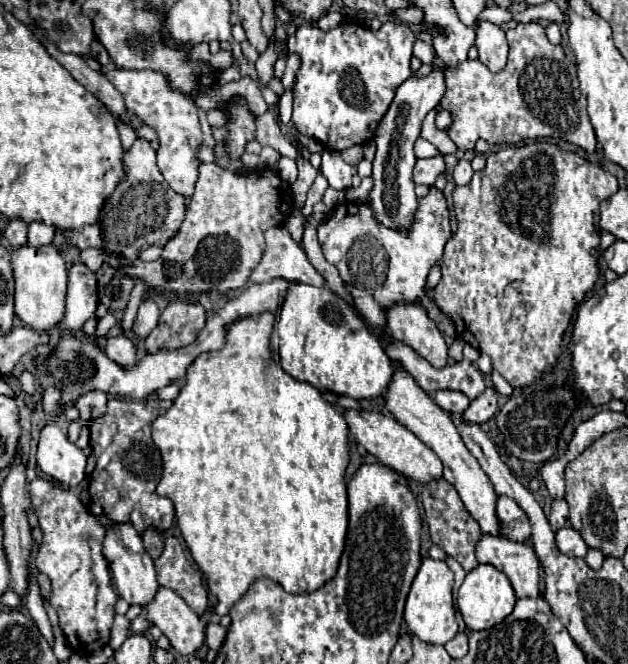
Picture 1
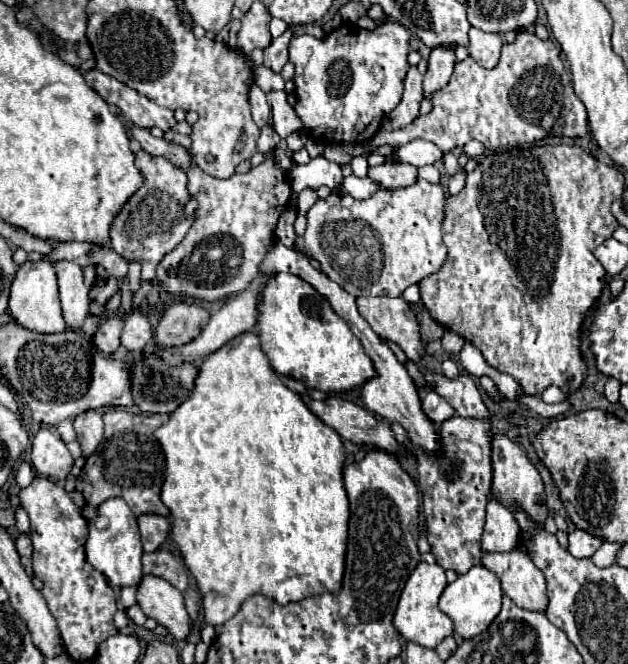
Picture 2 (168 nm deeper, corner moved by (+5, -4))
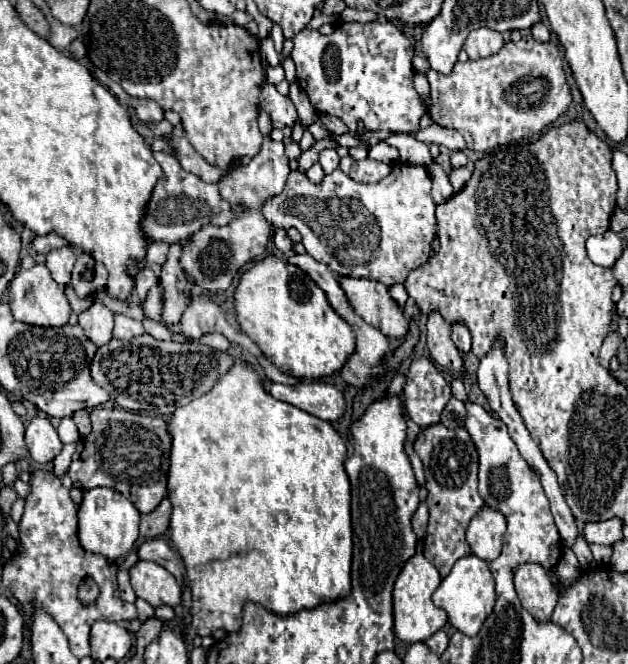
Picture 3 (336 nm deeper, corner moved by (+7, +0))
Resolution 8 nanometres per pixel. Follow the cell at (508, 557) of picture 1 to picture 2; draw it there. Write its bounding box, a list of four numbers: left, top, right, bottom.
[481,549,545,611]

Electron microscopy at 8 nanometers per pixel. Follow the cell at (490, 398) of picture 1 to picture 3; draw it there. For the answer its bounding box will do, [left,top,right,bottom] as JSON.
[413,423,483,577]

